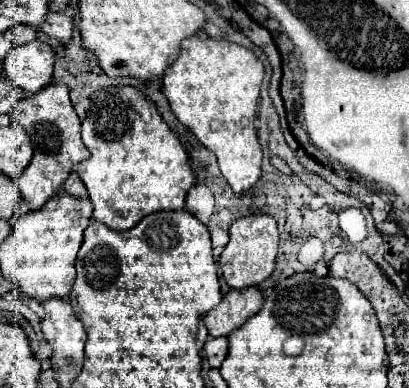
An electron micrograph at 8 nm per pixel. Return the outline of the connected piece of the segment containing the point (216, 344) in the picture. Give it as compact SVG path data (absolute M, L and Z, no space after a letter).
M210 337L204 345L204 355L210 367L220 367L228 353L228 339L226 337Z

